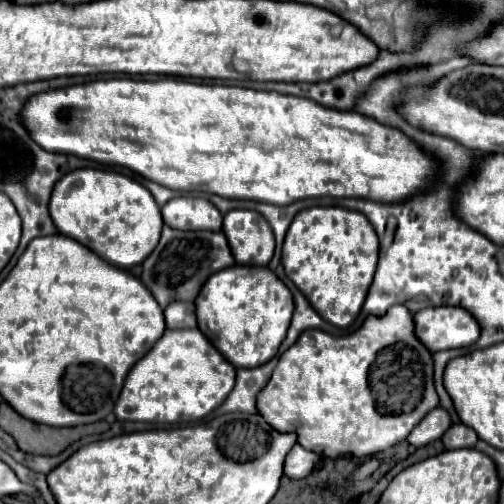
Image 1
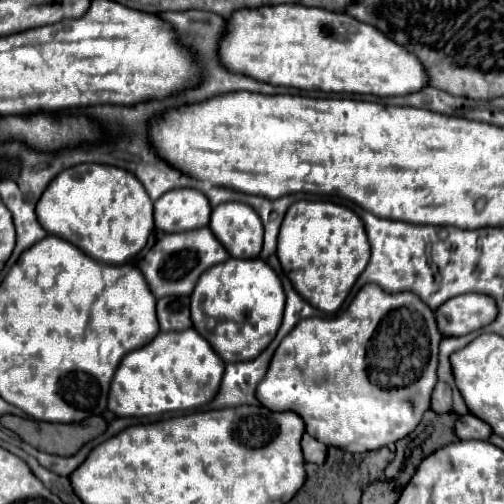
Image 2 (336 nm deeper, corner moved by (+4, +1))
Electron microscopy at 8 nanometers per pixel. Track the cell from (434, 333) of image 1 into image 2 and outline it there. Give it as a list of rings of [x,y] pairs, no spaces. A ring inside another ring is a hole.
[[[465,293],[445,301],[435,315],[441,333],[457,337],[489,325],[497,317],[497,305],[489,295]]]

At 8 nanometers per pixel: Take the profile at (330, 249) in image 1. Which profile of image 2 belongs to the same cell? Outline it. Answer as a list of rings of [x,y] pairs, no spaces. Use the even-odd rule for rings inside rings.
[[[297,201],[283,219],[277,257],[295,291],[315,309],[335,313],[369,261],[369,241],[363,221],[347,207],[329,201]]]

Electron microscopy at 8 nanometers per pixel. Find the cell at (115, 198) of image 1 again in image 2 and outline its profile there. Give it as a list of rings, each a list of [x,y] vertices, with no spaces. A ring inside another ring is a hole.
[[[83,163],[61,171],[37,203],[37,219],[49,235],[73,241],[97,261],[121,265],[137,255],[153,231],[153,201],[133,173],[113,167]]]

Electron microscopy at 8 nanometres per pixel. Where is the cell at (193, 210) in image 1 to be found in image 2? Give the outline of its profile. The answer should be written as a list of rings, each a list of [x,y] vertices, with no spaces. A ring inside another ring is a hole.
[[[191,187],[171,189],[155,201],[155,227],[167,233],[199,229],[201,225],[209,225],[209,217],[209,199]]]

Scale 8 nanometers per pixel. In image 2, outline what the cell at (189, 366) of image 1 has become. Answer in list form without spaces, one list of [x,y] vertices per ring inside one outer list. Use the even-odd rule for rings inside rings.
[[[193,327],[159,333],[149,345],[123,357],[111,381],[109,411],[117,417],[143,417],[201,407],[215,397],[223,371],[225,363],[221,357],[217,357],[211,345]]]

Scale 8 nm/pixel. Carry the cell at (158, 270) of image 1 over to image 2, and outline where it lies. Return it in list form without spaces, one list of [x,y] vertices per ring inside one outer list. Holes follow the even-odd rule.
[[[209,227],[191,229],[185,233],[165,233],[165,231],[153,231],[145,249],[135,257],[137,267],[141,269],[151,293],[161,299],[167,295],[191,295],[199,275],[229,259],[229,253],[225,247],[217,241],[217,237],[211,233]]]

